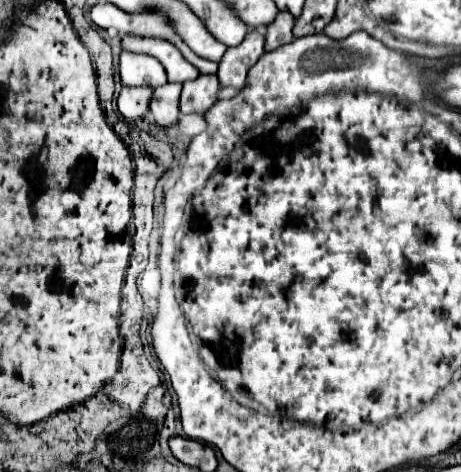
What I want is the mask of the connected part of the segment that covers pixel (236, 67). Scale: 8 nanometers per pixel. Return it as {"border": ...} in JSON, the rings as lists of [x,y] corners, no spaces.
{"border":[[[252,30],[252,34],[248,34],[240,46],[228,48],[224,58],[220,60],[220,68],[216,74],[220,78],[220,84],[242,90],[246,86],[248,70],[264,52],[264,36]]]}

